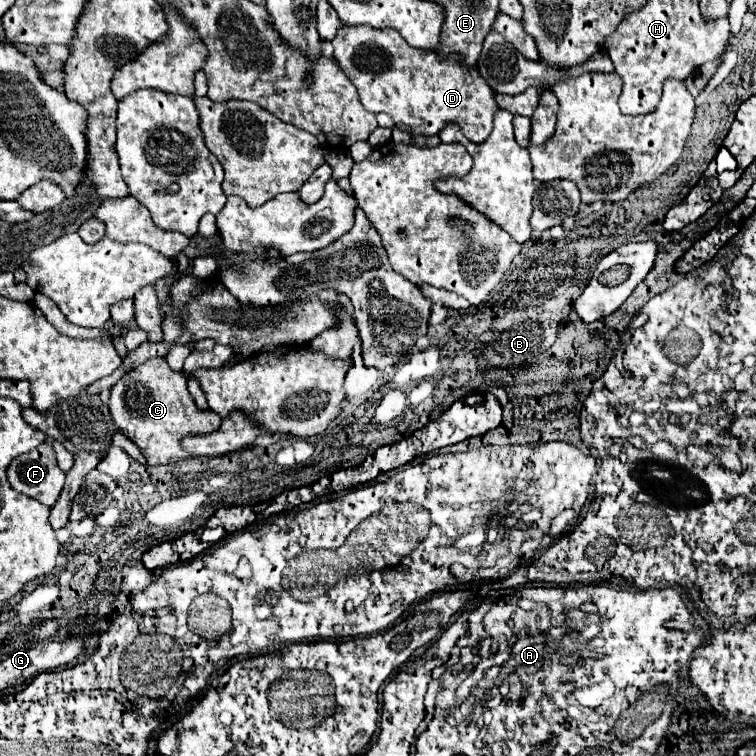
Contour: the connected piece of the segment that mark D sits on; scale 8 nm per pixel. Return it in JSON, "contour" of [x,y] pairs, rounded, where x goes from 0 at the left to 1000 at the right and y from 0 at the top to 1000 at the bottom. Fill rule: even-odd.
{"contour":[[[480,32],[454,34],[440,50],[440,63],[443,79],[470,111],[483,146],[515,151],[528,172],[544,180],[578,180],[589,167],[604,164],[623,188],[639,188],[647,180],[660,146],[655,122],[628,90],[612,85],[610,74],[581,77],[575,66],[541,61],[520,37],[499,40]]]}

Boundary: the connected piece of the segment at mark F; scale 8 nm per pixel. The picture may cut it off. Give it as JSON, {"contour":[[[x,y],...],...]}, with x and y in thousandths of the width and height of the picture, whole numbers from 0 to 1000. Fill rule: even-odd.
{"contour":[[[62,582],[41,598],[22,603],[9,619],[9,632],[22,651],[70,669],[81,653],[86,624],[78,622],[70,587]]]}

